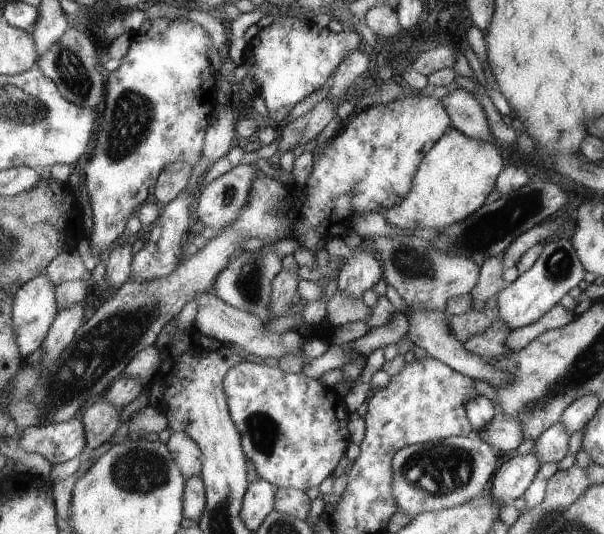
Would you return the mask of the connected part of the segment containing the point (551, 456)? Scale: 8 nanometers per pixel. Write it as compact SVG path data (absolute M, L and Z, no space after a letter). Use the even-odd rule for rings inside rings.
M560 420L542 434L533 447L540 458L540 464L554 462L560 463L568 455L570 448L570 432L566 424Z

